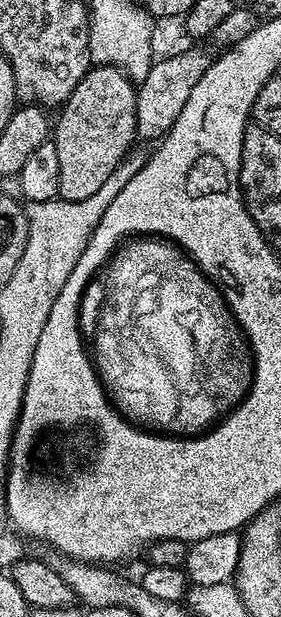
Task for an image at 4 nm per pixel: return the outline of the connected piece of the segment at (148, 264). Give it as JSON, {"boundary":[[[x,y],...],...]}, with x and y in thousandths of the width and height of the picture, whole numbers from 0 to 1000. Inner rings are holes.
{"boundary":[[[470,384],[431,392],[377,428],[370,446],[370,493],[356,498],[356,512],[342,517],[342,575],[335,569],[335,593],[356,609],[356,626],[384,642],[402,660],[473,687],[598,708],[698,708],[719,695],[840,665],[872,640],[897,630],[904,583],[897,566],[883,561],[865,530],[840,522],[840,514],[797,489],[779,465],[698,431],[665,407],[584,384]]]}

